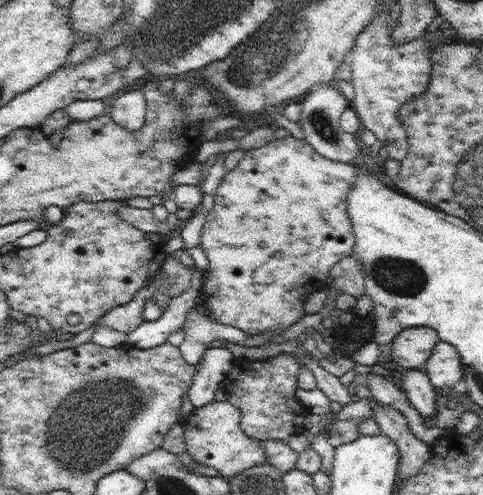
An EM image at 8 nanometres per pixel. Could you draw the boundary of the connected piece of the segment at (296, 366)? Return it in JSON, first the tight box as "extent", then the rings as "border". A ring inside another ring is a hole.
{"extent":[223,353,307,443],"border":[[[280,353],[269,359],[252,361],[246,358],[238,360],[230,369],[223,384],[224,390],[228,393],[227,400],[230,401],[230,404],[241,410],[243,418],[240,421],[240,428],[250,438],[261,443],[266,440],[287,442],[290,436],[296,436],[303,432],[302,418],[307,414],[307,409],[296,399],[297,376],[301,367],[302,364],[298,363],[291,353]]]}

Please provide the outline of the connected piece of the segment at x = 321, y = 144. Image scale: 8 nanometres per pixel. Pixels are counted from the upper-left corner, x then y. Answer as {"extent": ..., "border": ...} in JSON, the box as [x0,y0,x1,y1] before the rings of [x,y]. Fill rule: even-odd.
{"extent":[298,83,358,164],"border":[[[335,83],[320,88],[316,86],[301,103],[301,115],[298,123],[304,134],[304,139],[318,154],[334,162],[352,164],[358,154],[356,136],[344,132],[339,123],[342,113],[348,108],[350,108],[350,101],[342,95]]]}

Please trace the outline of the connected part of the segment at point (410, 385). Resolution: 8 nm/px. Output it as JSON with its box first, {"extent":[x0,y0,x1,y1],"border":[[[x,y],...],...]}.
{"extent":[396,369,436,418],"border":[[[400,369],[396,373],[397,383],[406,393],[411,405],[422,418],[436,414],[436,391],[427,372],[422,369]]]}

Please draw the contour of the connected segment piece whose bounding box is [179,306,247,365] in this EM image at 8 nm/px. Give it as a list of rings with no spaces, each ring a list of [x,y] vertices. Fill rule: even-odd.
[[[196,306],[187,314],[182,328],[185,333],[184,344],[179,346],[184,360],[196,365],[214,340],[226,340],[233,344],[244,344],[246,333],[239,328],[222,324],[200,314]]]

